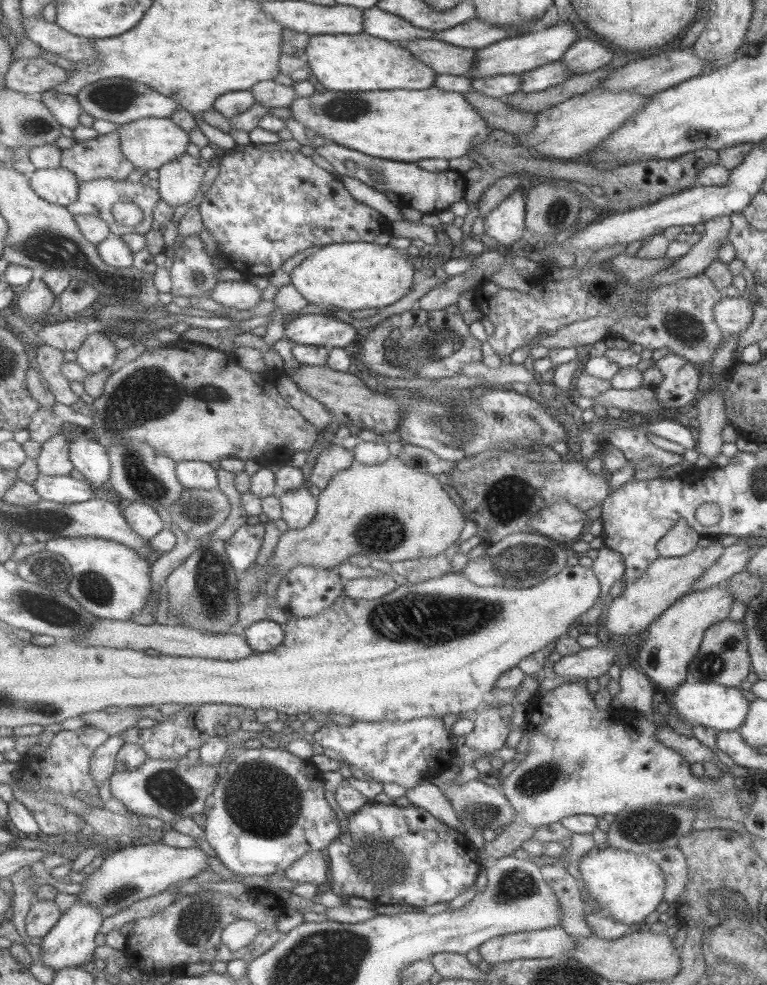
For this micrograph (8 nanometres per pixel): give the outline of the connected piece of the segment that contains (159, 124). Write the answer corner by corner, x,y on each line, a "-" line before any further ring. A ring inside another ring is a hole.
145,117
129,124
120,125
118,133
122,140
122,151
140,171
159,170
164,164
179,159
187,152
189,142
192,142
190,133
183,130
170,118

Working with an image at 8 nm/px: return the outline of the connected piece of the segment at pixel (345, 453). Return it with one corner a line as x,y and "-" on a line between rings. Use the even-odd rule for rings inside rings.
340,444
327,447
318,456
318,461
312,470
310,481
320,490
329,486
333,477
340,472
355,466
356,455
353,450
345,449

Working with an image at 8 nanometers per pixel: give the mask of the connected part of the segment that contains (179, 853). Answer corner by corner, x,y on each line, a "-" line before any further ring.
146,842
140,844
131,844
122,846
120,851
115,852
111,856
104,856
104,861
99,869
95,869
90,875
89,880
86,881
86,890
78,894
78,898
89,905
97,906
101,910
101,915
105,919
117,915
117,913
133,907
137,902
149,899
160,892
169,888
169,886
178,883
186,883
191,879
197,877
201,872
211,870
209,868
209,856
199,850
198,848
177,848
173,846
165,846
160,842

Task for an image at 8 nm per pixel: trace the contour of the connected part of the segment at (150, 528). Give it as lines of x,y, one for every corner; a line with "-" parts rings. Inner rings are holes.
131,503
124,510
125,518
137,531
147,540
151,540
157,536
164,528
167,528
163,518
159,516
159,512
153,509
153,506
141,503

